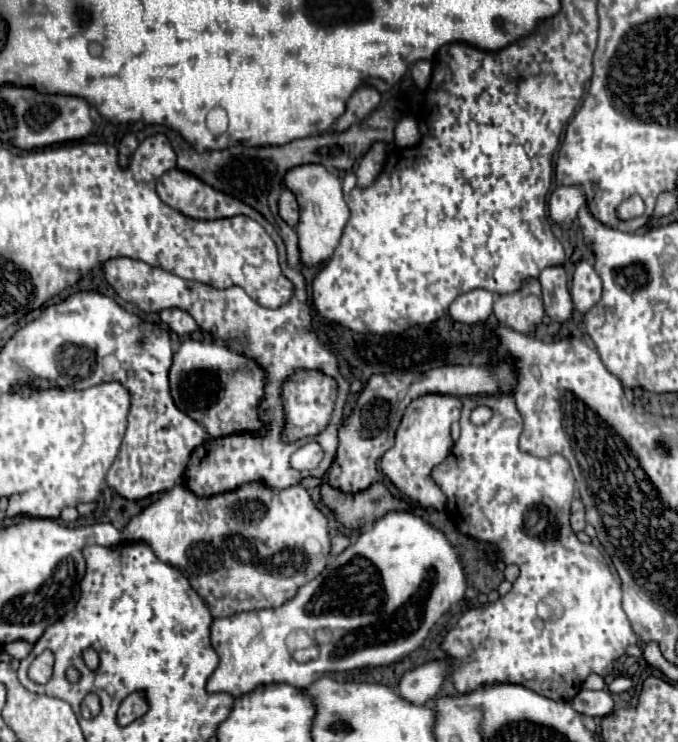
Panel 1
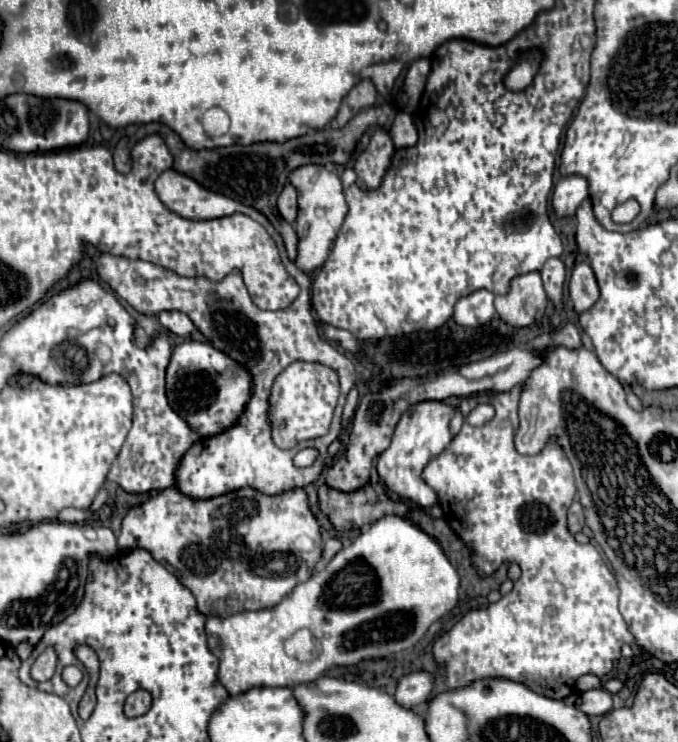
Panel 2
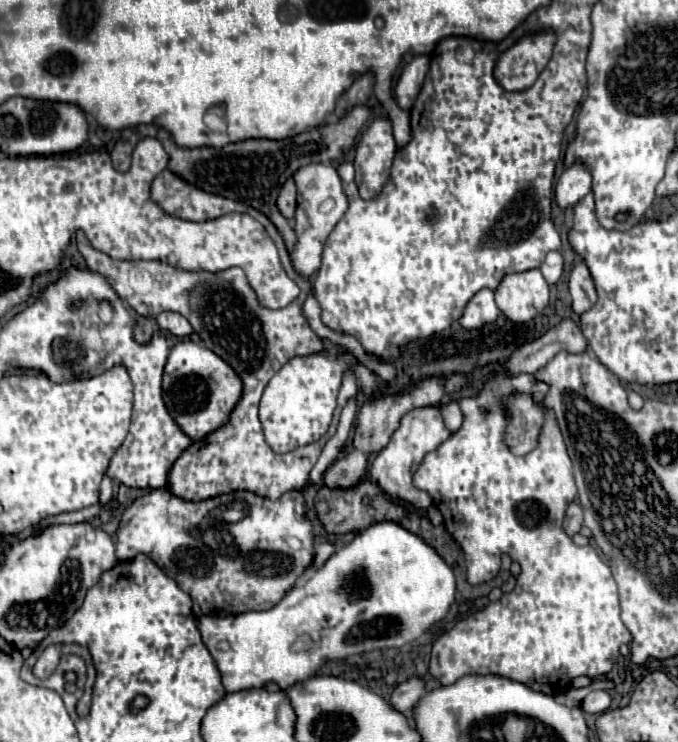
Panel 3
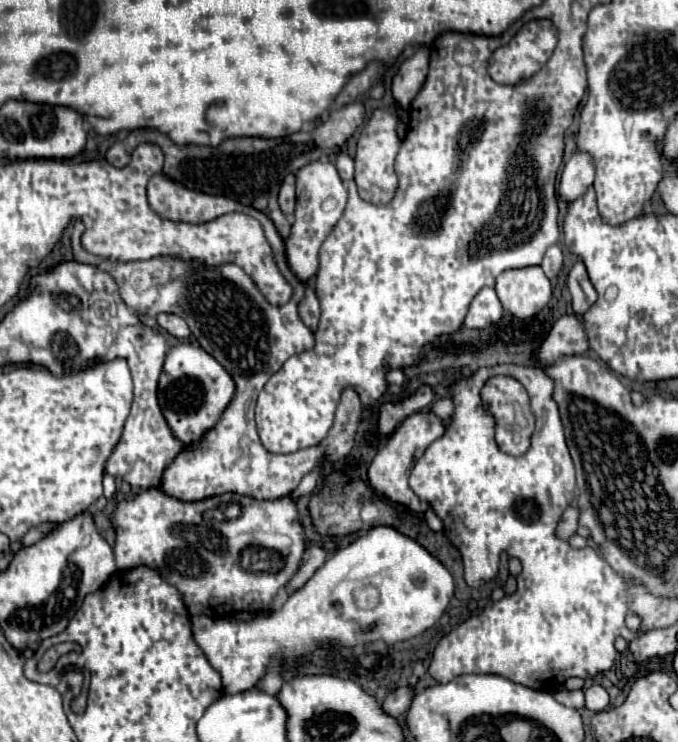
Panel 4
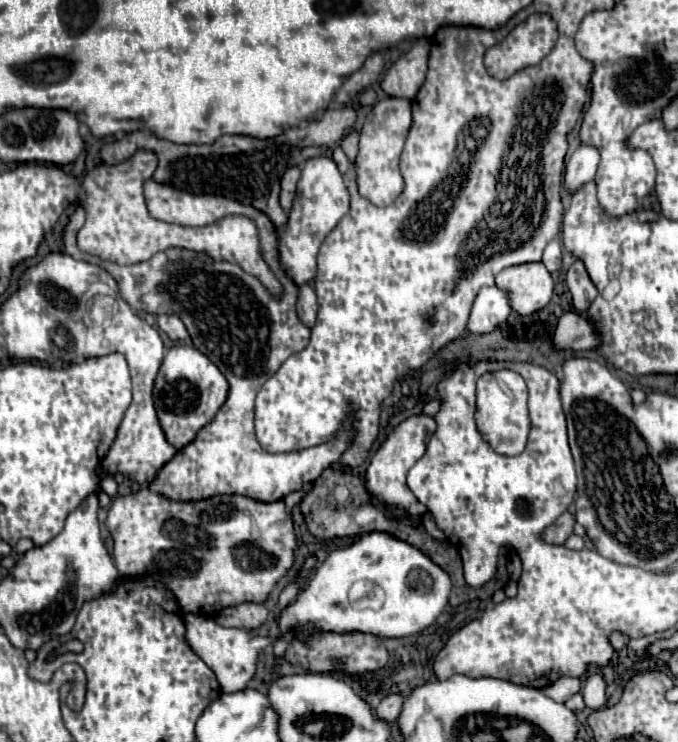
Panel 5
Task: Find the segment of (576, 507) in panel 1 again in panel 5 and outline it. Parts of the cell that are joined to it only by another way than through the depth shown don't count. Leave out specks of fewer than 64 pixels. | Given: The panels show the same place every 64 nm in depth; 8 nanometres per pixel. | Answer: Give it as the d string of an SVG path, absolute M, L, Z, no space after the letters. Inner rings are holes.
M564 512L552 526L548 526L542 532L542 540L548 544L564 544L566 538L572 534L574 528L574 518L570 512Z

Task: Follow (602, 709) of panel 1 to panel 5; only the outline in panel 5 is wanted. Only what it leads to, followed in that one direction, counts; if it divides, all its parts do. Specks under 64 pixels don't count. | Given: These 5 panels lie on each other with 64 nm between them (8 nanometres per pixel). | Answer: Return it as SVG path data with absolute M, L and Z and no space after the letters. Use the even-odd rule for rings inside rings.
M590 674L586 680L584 680L584 686L582 686L582 696L584 696L584 702L588 708L592 710L598 710L598 708L604 708L606 706L606 694L604 694L604 678L600 674Z

